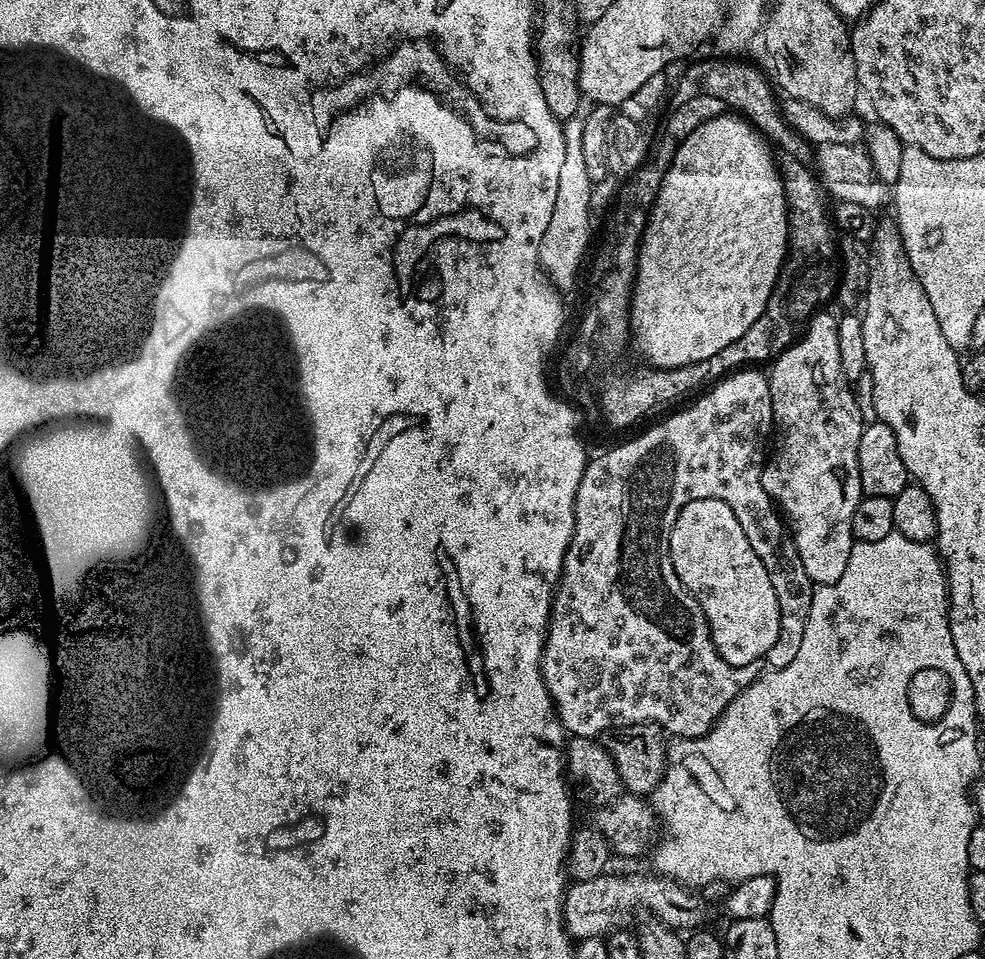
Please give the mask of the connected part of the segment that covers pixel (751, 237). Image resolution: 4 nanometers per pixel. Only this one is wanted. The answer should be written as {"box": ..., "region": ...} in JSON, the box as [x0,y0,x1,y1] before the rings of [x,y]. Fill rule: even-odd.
{"box":[631,114,789,369],"region":[[[723,114],[702,122],[678,146],[648,214],[637,254],[635,284],[632,286],[631,335],[637,350],[653,364],[653,369],[684,367],[714,358],[718,350],[726,350],[726,346],[730,346],[730,342],[738,342],[738,338],[742,338],[742,334],[746,334],[750,326],[765,319],[772,302],[772,292],[776,289],[778,278],[785,271],[789,257],[787,196],[784,193],[784,179],[780,174],[777,157],[774,154],[772,157],[772,152],[774,153],[773,145],[756,131],[755,125],[735,114]]]}

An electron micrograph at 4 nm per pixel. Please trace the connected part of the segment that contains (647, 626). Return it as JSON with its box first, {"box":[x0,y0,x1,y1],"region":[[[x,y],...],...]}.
{"box":[538,370,814,740],"region":[[[737,370],[713,384],[716,385],[701,400],[694,401],[689,408],[684,408],[681,412],[666,417],[661,424],[646,429],[641,436],[636,436],[633,440],[628,440],[625,444],[620,444],[617,448],[602,453],[601,456],[593,455],[589,459],[587,467],[584,468],[582,482],[576,491],[574,534],[570,546],[566,550],[564,573],[560,575],[560,582],[556,585],[556,594],[552,597],[552,614],[548,618],[548,631],[544,638],[544,653],[540,656],[538,669],[538,675],[544,679],[544,688],[548,691],[553,706],[556,707],[557,718],[564,723],[565,730],[572,736],[596,738],[601,735],[599,732],[605,731],[604,733],[607,733],[609,730],[625,728],[631,724],[659,724],[673,737],[693,740],[695,736],[707,734],[716,725],[717,718],[724,713],[726,706],[730,706],[730,702],[734,702],[736,695],[747,684],[751,684],[756,679],[758,672],[755,667],[735,668],[733,665],[728,665],[716,653],[715,644],[709,635],[708,622],[703,611],[697,607],[695,597],[684,588],[678,574],[672,569],[671,554],[668,550],[671,530],[674,529],[675,519],[678,518],[679,511],[688,502],[693,502],[694,499],[721,499],[722,502],[726,502],[734,512],[735,517],[738,518],[738,522],[742,524],[742,529],[745,531],[750,546],[764,564],[764,568],[769,572],[774,590],[777,591],[778,606],[781,608],[781,630],[777,642],[774,643],[774,646],[771,646],[767,654],[767,667],[774,669],[786,666],[794,659],[794,654],[798,654],[798,646],[802,646],[802,630],[806,630],[814,585],[806,574],[806,570],[802,570],[802,558],[798,558],[796,543],[792,540],[781,513],[762,486],[766,445],[774,432],[767,375],[763,371],[760,373],[760,370]]]}

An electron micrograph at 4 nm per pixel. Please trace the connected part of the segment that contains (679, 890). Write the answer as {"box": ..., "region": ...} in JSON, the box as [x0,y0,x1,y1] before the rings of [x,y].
{"box":[564,872,705,942],"region":[[[640,872],[634,873],[633,876],[605,874],[593,880],[577,880],[569,883],[564,894],[564,927],[567,928],[569,936],[580,942],[592,937],[607,937],[617,930],[627,929],[636,912],[649,912],[652,915],[649,917],[668,925],[673,930],[699,929],[703,925],[700,923],[704,920],[705,901],[693,889],[680,884],[677,880],[669,880],[667,876],[659,874],[651,875],[643,876]]]}

